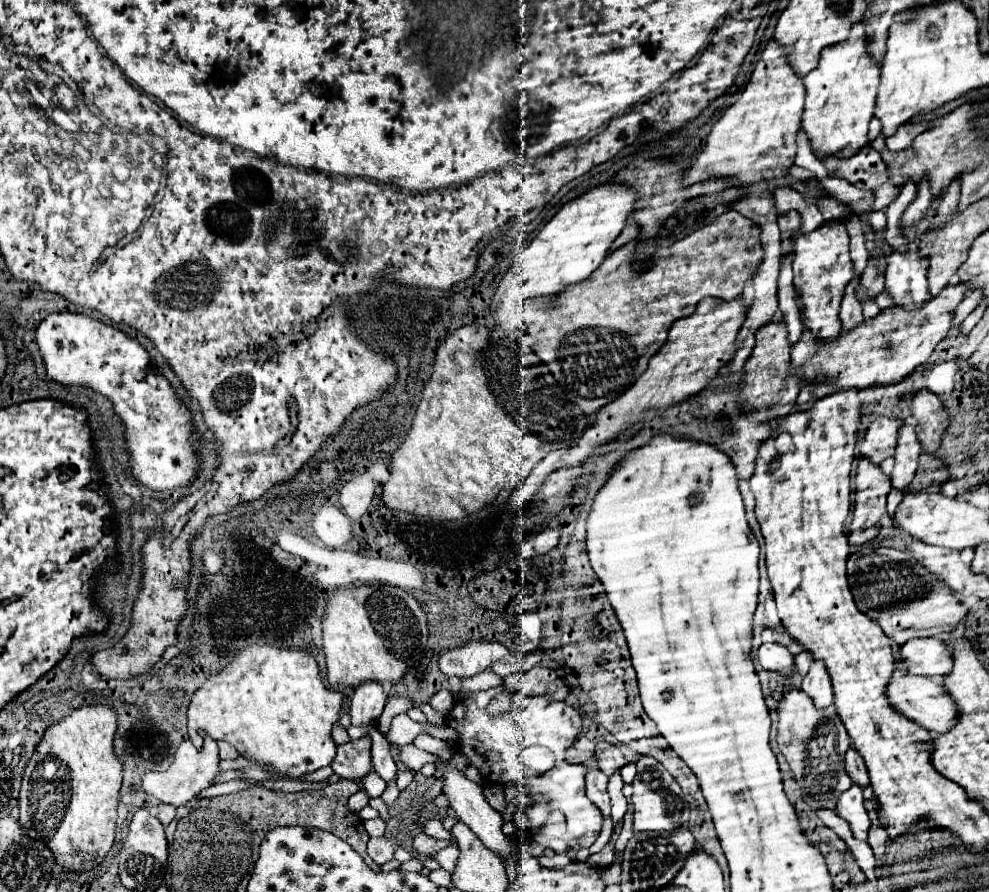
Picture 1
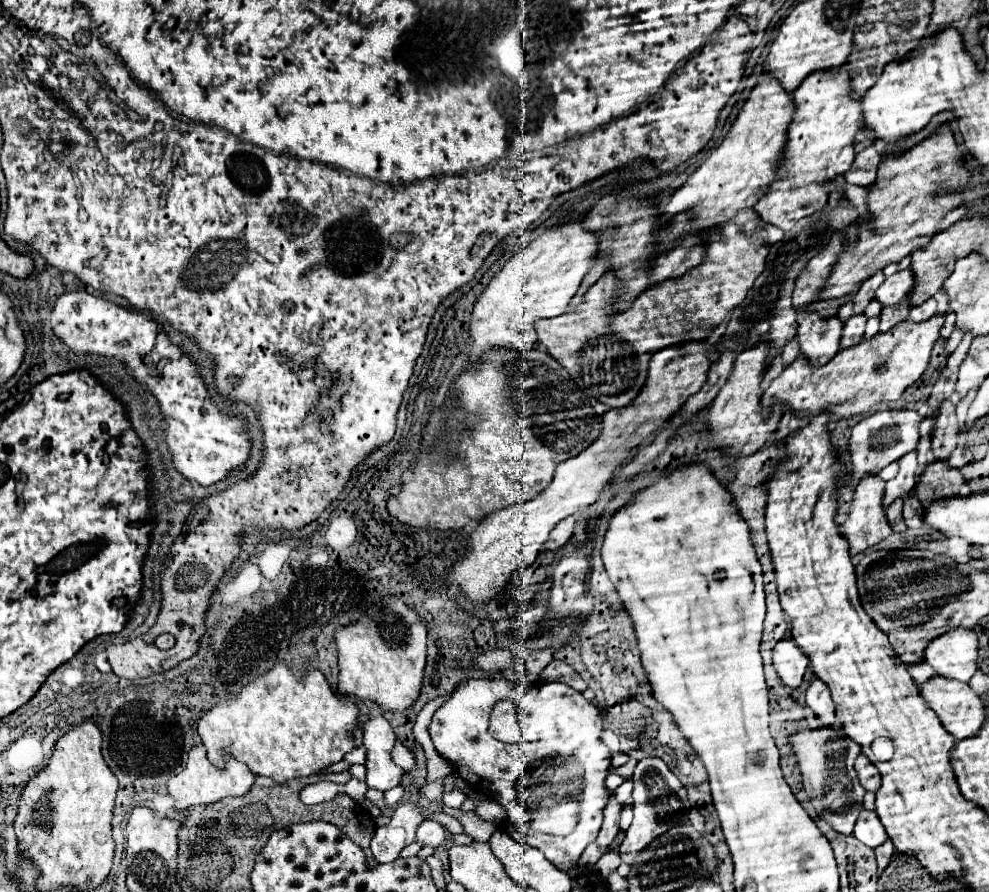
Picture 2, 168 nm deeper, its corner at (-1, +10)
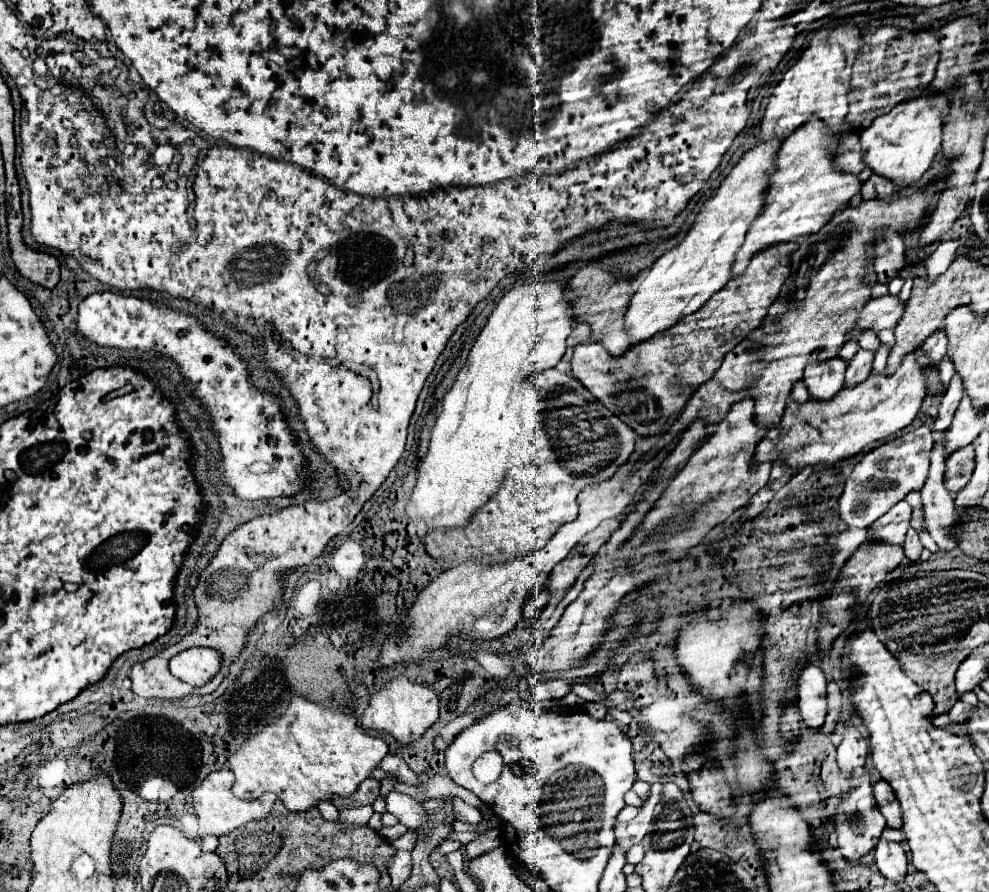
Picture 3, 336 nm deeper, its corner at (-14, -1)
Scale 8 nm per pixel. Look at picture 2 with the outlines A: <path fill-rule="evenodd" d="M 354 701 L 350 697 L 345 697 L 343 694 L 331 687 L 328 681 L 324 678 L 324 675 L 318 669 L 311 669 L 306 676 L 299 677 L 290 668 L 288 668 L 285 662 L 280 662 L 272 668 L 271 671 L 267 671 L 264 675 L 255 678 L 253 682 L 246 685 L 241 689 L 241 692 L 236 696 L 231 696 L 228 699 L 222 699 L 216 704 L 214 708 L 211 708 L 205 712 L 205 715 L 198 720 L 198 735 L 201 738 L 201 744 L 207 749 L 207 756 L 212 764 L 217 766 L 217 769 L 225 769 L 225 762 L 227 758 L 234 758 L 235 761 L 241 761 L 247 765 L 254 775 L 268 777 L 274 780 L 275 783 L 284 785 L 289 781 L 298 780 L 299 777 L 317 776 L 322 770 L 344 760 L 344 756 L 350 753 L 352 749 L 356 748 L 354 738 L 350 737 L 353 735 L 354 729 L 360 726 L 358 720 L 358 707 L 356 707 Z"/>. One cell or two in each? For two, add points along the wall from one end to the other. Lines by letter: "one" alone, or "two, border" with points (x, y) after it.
A: one

